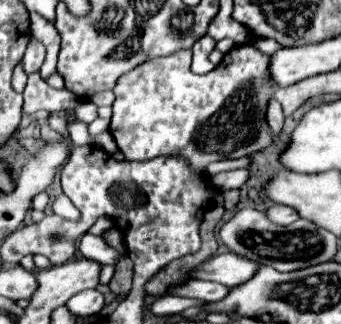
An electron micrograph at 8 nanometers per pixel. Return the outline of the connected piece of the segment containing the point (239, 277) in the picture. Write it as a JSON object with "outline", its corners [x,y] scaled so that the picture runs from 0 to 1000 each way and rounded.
{"outline":[[[657,781],[592,812],[563,843],[563,855],[651,873],[663,886],[692,886],[727,867],[727,855],[739,855],[757,824],[762,818],[751,806],[727,806],[721,793],[698,793],[692,781]]]}

